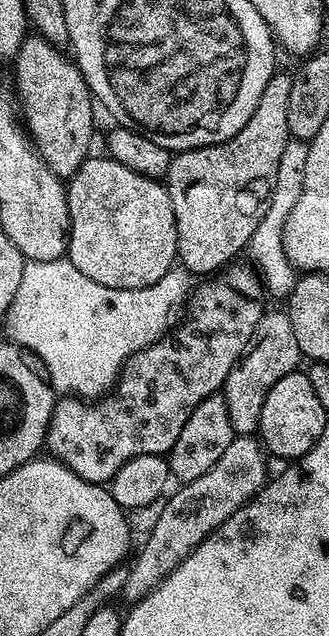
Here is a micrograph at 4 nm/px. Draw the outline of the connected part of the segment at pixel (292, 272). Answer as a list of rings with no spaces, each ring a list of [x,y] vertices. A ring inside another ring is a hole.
[[[291,139],[285,145],[285,153],[281,153],[281,165],[277,165],[277,181],[267,206],[267,212],[265,217],[261,217],[261,225],[257,225],[249,244],[249,256],[251,255],[252,259],[250,262],[258,271],[260,279],[263,280],[268,296],[286,297],[295,288],[297,272],[285,253],[283,234],[285,233],[285,221],[289,221],[289,213],[293,213],[293,207],[297,205],[301,197],[301,189],[305,185],[305,160],[307,158],[309,158],[309,146],[304,140]]]

